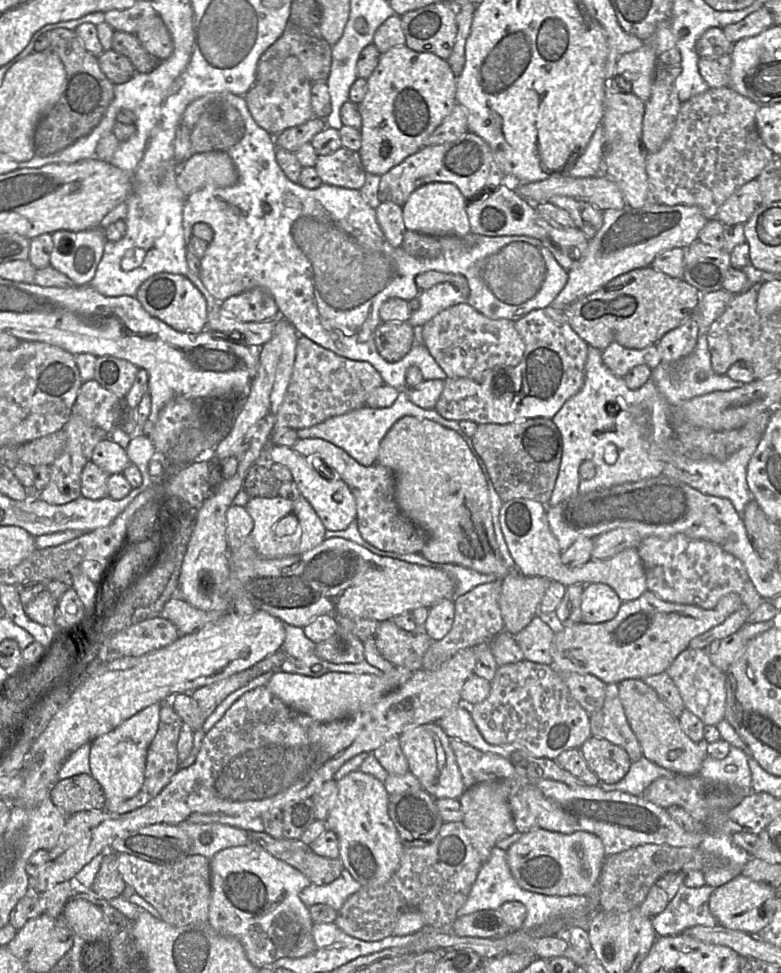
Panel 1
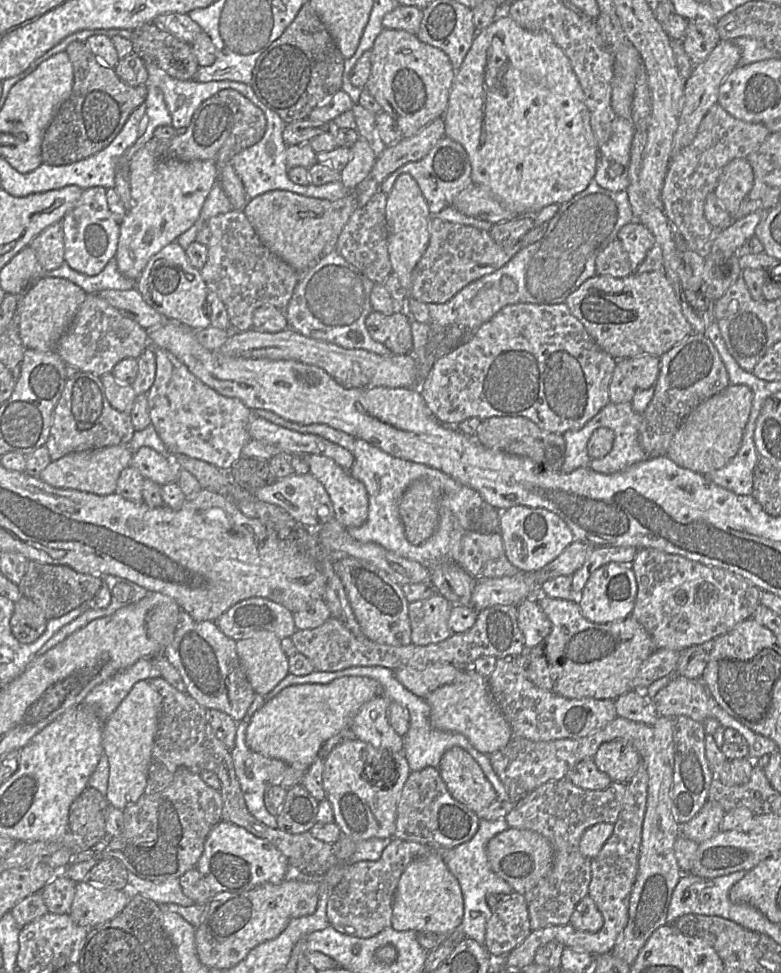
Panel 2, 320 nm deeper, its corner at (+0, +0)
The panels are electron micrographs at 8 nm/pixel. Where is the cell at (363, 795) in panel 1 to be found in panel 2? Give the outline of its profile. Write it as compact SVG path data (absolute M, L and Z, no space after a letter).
M354 739L336 745L324 759L322 782L325 798L332 806L334 822L341 833L355 843L394 835L398 801L411 770L403 752L384 757L385 752Z

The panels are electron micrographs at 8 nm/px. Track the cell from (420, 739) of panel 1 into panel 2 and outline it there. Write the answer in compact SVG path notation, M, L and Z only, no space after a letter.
M461 747L448 749L437 769L451 796L476 814L497 799L479 764Z

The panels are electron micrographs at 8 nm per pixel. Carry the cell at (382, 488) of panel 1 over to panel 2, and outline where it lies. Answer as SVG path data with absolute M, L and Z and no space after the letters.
M253 415L248 432L252 440L259 440L276 446L287 456L321 455L332 458L338 465L349 471L355 461L347 449L321 436L296 432L273 424Z

